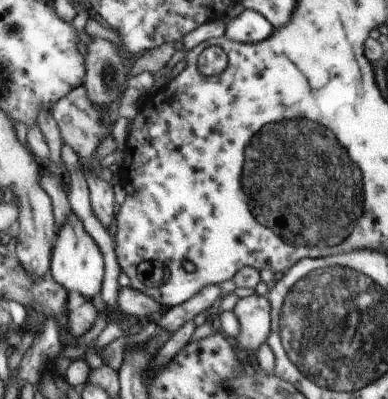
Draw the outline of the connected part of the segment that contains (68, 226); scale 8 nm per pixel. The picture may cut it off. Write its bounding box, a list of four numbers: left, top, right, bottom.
[52,213,103,301]

